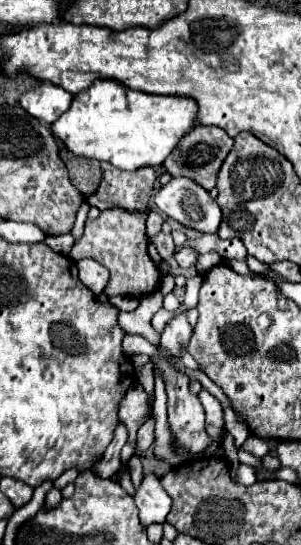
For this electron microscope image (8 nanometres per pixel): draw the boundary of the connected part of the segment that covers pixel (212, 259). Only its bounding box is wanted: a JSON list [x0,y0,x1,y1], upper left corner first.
[197,252,221,272]

